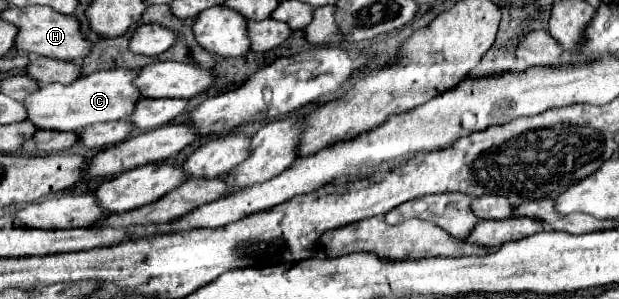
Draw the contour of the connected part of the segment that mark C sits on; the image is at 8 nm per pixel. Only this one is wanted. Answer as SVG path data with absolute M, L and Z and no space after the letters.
M108 69L96 71L92 75L84 75L70 85L62 83L46 83L40 85L34 93L28 93L24 105L28 111L28 121L36 125L36 129L50 129L50 131L74 131L96 123L107 123L126 119L140 99L140 91L132 85L136 77L136 69Z

